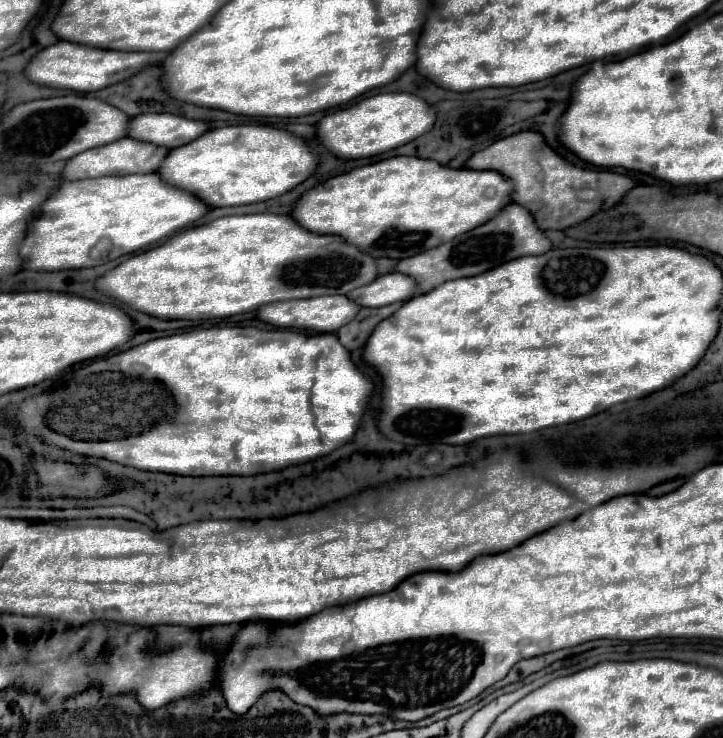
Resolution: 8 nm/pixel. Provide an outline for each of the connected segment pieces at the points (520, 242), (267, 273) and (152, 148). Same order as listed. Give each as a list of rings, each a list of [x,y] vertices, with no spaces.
[[[510,203],[492,221],[488,221],[436,249],[402,259],[394,271],[412,275],[418,281],[418,291],[428,293],[430,289],[442,285],[444,281],[480,275],[492,267],[498,267],[500,263],[508,263],[510,259],[518,259],[524,255],[544,255],[544,251],[548,251],[548,249],[552,249],[552,241],[544,235],[544,231],[540,227],[536,227],[536,221],[530,215],[530,211],[518,203]]]
[[[234,215],[222,217],[212,223],[186,229],[166,243],[130,257],[116,269],[108,271],[96,281],[96,289],[132,305],[138,311],[162,317],[162,319],[224,319],[238,313],[256,311],[262,305],[308,299],[302,295],[346,295],[364,283],[372,283],[378,277],[376,259],[362,253],[354,245],[348,245],[338,235],[318,235],[300,227],[290,215]]]
[[[124,137],[124,139],[118,139],[116,143],[108,143],[104,147],[94,147],[92,151],[84,151],[84,153],[72,157],[64,169],[64,177],[74,181],[74,179],[88,179],[88,177],[102,177],[102,175],[154,173],[160,167],[160,163],[164,161],[164,155],[168,155],[168,151],[170,151],[168,147]]]

